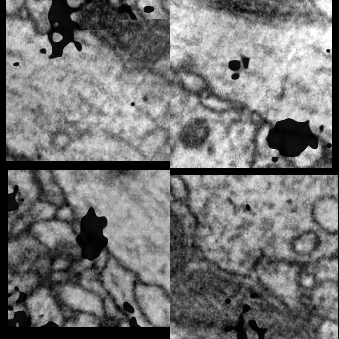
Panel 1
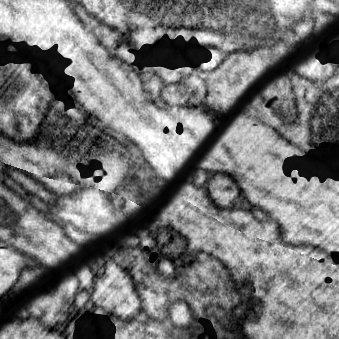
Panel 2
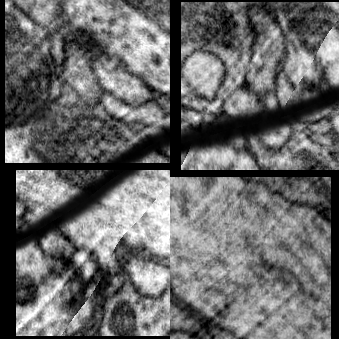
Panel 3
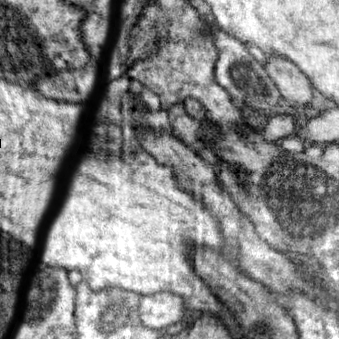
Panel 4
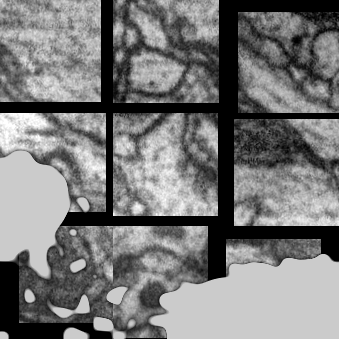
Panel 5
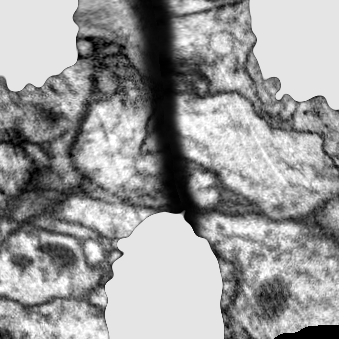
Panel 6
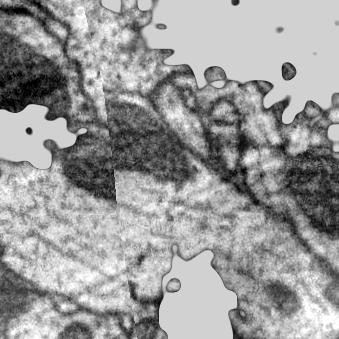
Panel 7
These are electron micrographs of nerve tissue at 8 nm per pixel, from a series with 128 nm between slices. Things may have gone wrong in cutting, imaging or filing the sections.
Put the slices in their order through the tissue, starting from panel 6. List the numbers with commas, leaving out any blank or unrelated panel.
6, 2, 5, 3, 1, 7, 4

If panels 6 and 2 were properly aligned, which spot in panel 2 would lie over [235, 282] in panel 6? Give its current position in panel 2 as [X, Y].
[267, 311]

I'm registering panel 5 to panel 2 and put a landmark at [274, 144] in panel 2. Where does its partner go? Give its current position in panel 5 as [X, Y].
[97, 138]

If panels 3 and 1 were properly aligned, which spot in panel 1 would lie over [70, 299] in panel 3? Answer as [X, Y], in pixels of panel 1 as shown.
[233, 140]

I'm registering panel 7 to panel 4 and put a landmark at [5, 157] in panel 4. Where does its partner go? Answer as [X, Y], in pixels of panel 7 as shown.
[3, 196]

